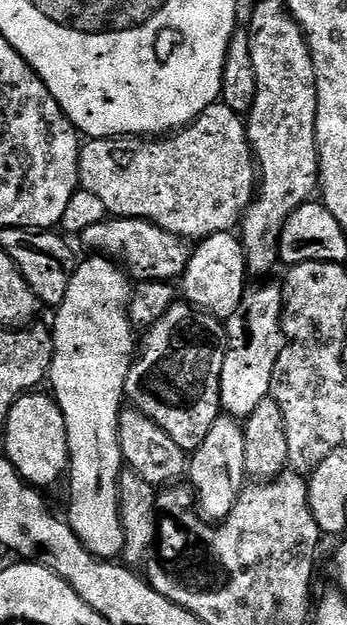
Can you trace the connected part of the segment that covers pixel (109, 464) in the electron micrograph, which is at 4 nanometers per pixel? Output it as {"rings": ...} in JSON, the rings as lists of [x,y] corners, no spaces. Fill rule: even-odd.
{"rings":[[[90,256],[87,262],[79,261],[74,268],[72,284],[64,300],[56,307],[58,314],[52,321],[54,335],[54,359],[50,365],[48,386],[64,412],[64,424],[68,432],[70,453],[70,514],[68,521],[76,536],[98,558],[114,560],[124,548],[124,528],[118,507],[118,478],[122,475],[124,463],[118,439],[118,415],[124,409],[126,377],[136,354],[135,327],[130,325],[130,299],[132,282],[127,271],[119,263],[105,256]]]}

